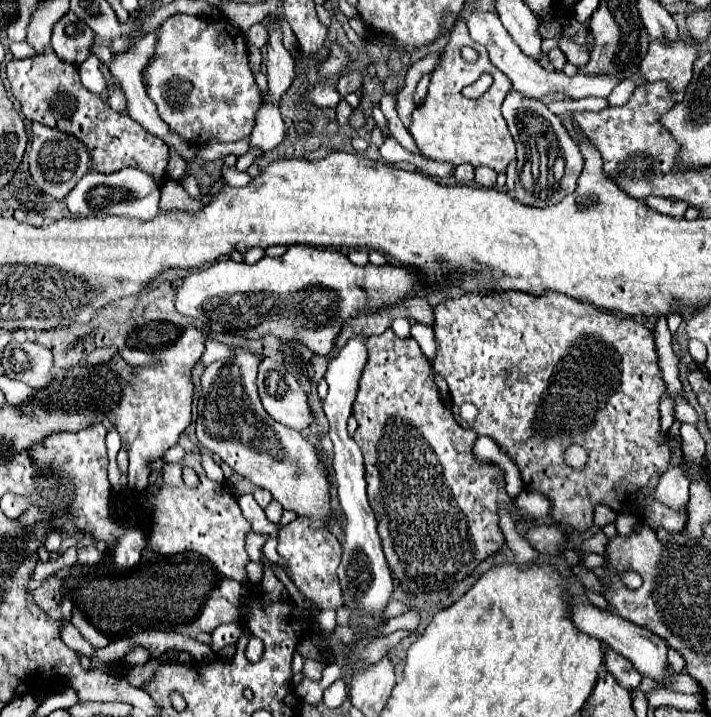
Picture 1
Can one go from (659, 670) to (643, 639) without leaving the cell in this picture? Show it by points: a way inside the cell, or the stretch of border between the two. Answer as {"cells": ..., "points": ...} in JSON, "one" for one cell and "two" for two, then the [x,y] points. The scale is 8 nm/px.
{"cells":"one","points":[[649,655]]}

